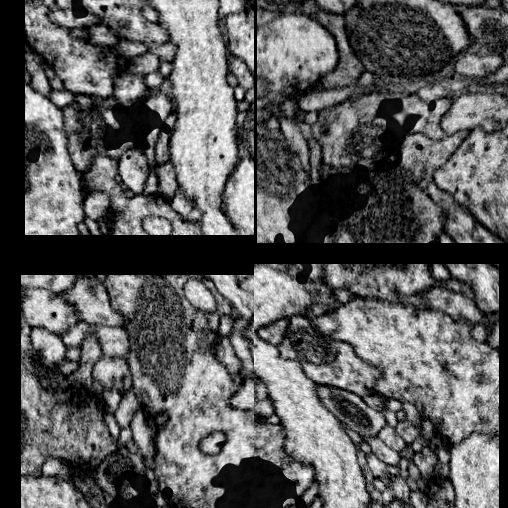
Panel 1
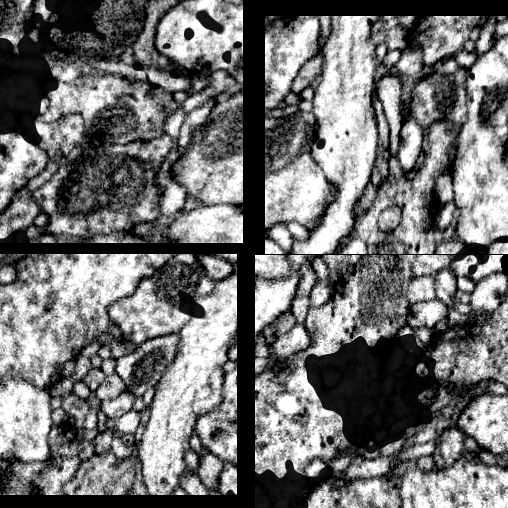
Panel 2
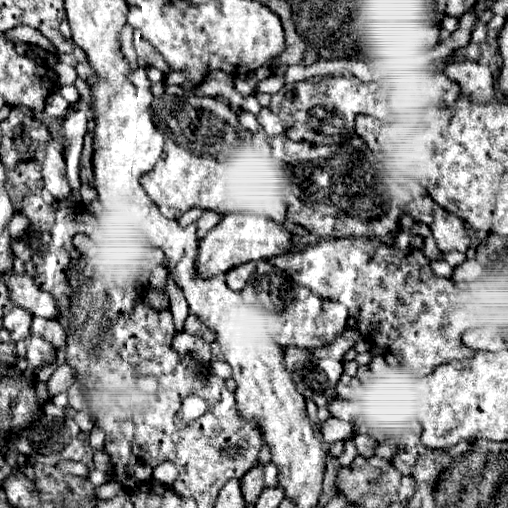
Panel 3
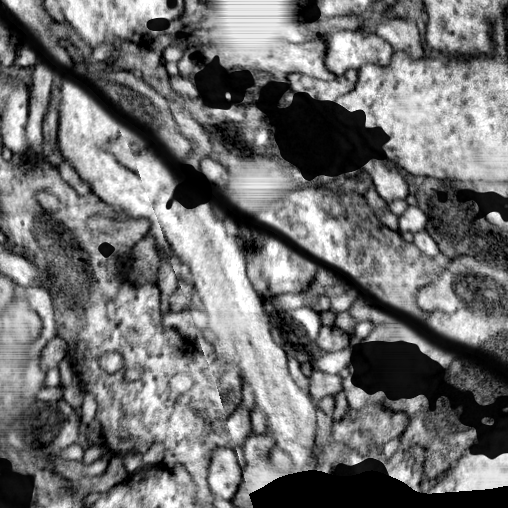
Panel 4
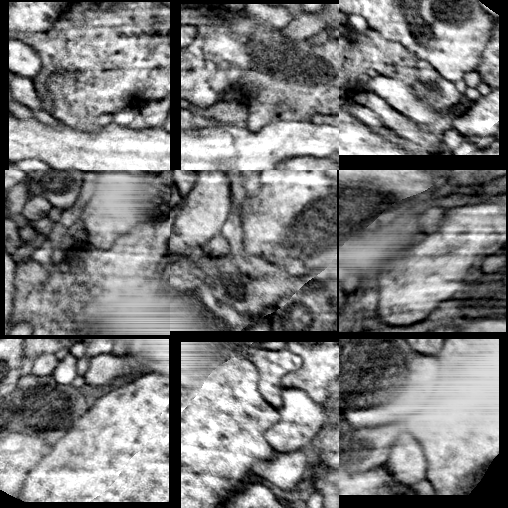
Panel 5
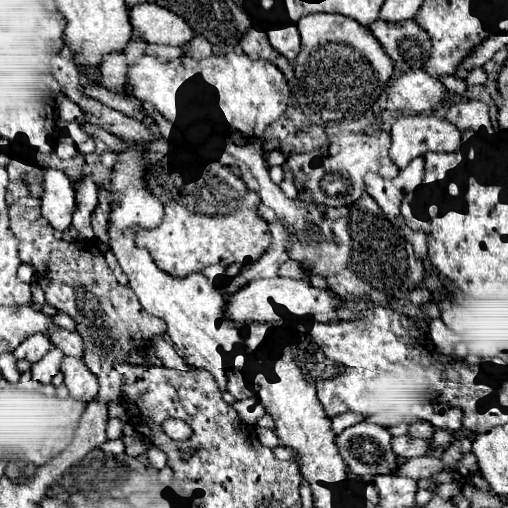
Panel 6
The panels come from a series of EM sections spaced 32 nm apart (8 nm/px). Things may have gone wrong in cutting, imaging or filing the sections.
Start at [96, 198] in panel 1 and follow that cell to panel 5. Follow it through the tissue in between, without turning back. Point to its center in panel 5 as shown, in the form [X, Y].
[358, 24]

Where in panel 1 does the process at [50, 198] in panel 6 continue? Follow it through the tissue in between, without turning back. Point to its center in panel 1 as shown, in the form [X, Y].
[132, 169]

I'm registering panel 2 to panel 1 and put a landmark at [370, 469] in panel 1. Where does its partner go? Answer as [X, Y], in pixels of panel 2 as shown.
[137, 424]

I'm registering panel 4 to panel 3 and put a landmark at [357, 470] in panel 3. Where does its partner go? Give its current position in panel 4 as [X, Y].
[348, 421]

